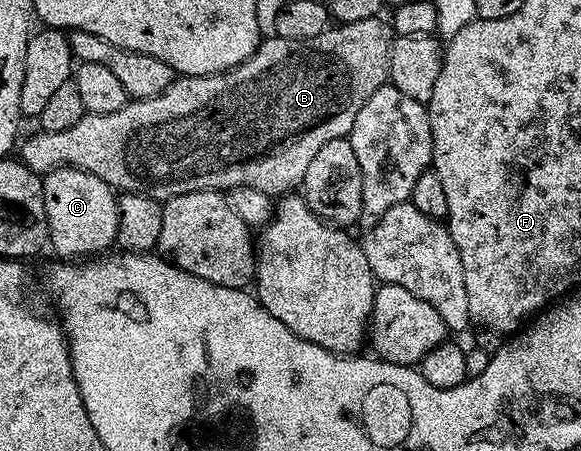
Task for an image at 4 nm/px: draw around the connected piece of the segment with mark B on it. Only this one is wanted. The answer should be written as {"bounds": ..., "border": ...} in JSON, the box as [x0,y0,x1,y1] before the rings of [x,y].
{"bounds":[17,16,393,202],"border":[[[379,16],[365,18],[361,22],[328,26],[323,33],[315,38],[309,38],[308,41],[286,40],[276,35],[268,36],[244,64],[238,64],[227,72],[218,72],[212,76],[179,76],[172,80],[171,85],[161,94],[144,100],[132,99],[121,110],[113,110],[113,114],[85,114],[81,122],[77,122],[77,126],[69,126],[69,130],[36,131],[36,136],[31,136],[24,144],[22,141],[18,145],[17,156],[25,166],[29,166],[29,170],[40,174],[48,173],[52,168],[80,168],[89,174],[97,174],[97,178],[101,178],[110,188],[120,193],[137,192],[140,196],[148,196],[160,202],[169,201],[177,194],[189,194],[197,190],[226,190],[237,186],[253,186],[253,190],[261,190],[269,197],[279,198],[302,185],[305,170],[309,170],[309,162],[313,162],[317,150],[321,150],[325,142],[350,137],[353,122],[357,122],[357,113],[361,111],[361,106],[369,102],[373,90],[388,83],[391,75],[389,58],[392,39],[393,29],[390,23]]]}

